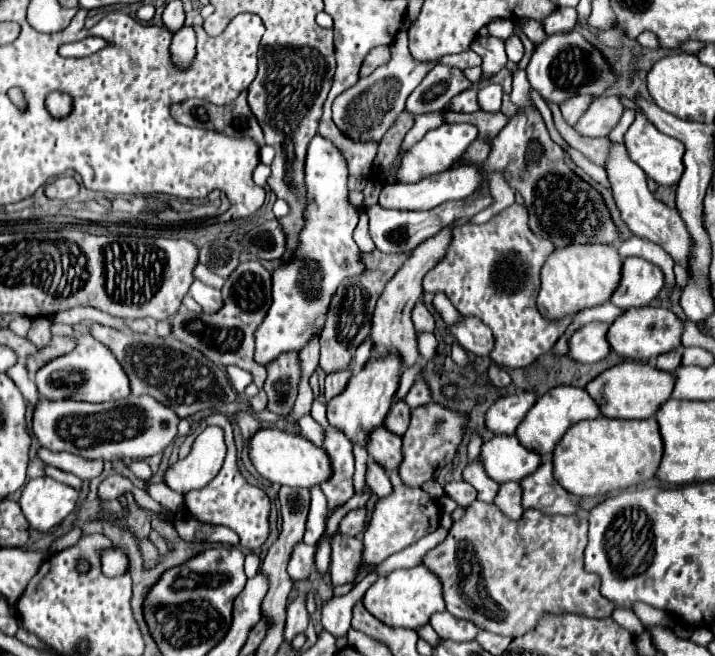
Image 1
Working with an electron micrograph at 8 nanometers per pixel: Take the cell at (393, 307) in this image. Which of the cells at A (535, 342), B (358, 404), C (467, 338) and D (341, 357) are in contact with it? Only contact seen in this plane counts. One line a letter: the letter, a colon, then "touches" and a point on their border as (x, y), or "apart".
A: touches (438, 261)
B: touches (395, 351)
C: apart
D: touches (383, 290)

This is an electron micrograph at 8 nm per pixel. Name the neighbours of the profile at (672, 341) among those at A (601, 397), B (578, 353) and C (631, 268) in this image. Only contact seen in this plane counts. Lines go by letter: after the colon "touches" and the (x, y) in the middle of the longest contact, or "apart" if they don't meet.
A: touches (635, 360)
B: touches (606, 338)
C: touches (635, 307)

